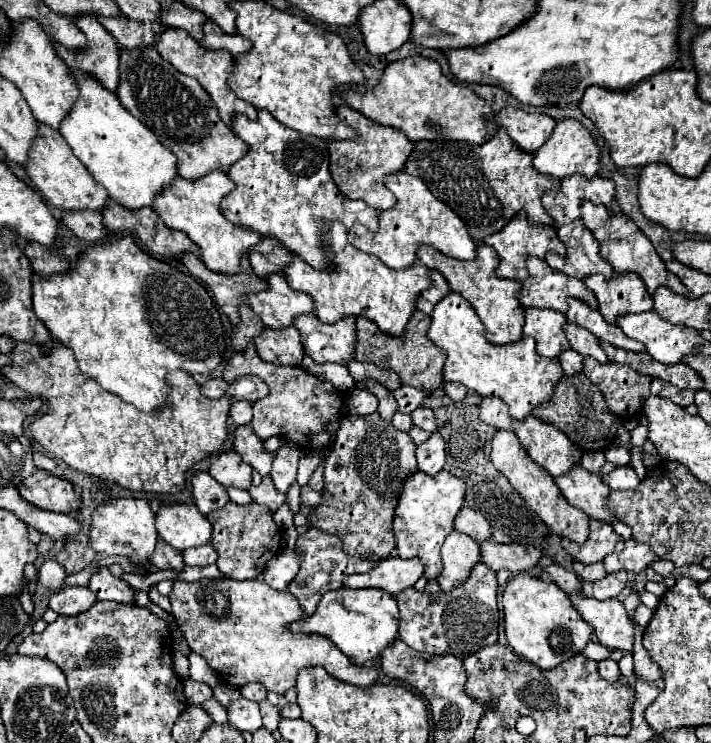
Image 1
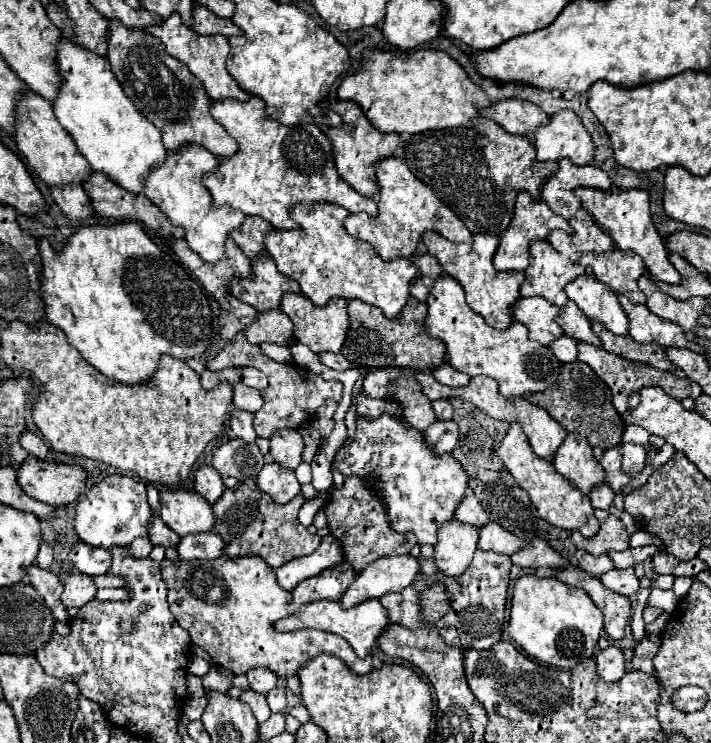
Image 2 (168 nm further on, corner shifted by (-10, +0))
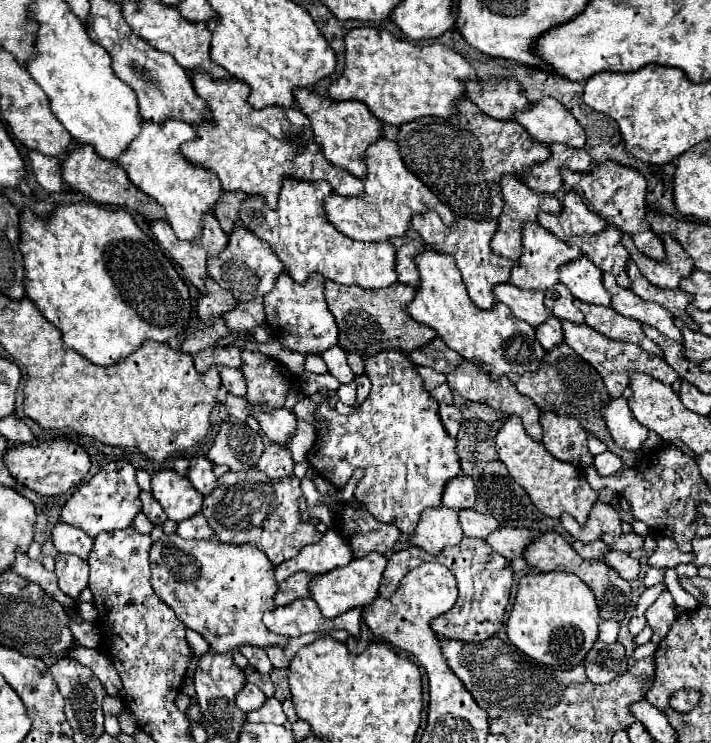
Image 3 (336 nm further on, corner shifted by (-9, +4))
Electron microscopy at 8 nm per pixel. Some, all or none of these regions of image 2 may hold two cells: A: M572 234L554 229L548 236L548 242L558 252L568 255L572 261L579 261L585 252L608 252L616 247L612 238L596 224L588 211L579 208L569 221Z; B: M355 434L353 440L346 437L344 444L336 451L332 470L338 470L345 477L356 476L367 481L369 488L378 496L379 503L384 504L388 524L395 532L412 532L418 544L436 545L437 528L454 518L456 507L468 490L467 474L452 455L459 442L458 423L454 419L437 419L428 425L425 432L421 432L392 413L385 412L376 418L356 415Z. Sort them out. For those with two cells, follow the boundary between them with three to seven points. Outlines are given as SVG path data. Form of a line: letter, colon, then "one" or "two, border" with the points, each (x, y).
A: one
B: two, border (425, 432), (425, 441), (437, 453), (451, 453)

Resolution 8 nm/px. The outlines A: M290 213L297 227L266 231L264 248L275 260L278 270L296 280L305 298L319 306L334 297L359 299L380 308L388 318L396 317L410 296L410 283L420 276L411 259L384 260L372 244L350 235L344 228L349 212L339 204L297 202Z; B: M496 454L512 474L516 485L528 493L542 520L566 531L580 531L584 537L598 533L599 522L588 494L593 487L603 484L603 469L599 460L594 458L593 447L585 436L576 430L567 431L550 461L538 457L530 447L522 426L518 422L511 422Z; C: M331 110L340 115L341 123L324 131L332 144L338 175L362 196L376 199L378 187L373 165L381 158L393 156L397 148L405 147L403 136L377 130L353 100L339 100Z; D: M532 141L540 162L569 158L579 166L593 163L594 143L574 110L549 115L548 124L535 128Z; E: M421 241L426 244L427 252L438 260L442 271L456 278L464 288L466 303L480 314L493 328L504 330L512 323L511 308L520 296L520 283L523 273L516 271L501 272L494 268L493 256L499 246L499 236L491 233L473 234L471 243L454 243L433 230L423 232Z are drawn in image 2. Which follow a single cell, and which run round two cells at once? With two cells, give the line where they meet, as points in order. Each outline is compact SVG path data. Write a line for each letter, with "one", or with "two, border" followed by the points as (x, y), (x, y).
A: one
B: two, border (551, 460), (559, 473), (587, 495)
C: one
D: one
E: one

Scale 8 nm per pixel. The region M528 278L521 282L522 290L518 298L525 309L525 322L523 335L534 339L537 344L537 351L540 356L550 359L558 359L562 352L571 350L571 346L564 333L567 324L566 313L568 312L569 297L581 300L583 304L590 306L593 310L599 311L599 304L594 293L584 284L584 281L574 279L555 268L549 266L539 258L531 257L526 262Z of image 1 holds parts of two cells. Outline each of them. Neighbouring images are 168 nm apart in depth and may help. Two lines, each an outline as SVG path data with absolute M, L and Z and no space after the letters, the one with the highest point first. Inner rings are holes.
M536 257L527 260L526 268L529 275L525 282L521 282L522 290L518 296L523 309L550 309L566 314L568 299L572 297L599 311L598 300L584 281L555 270Z
M525 308L523 335L534 339L540 356L558 359L562 352L571 350L564 333L566 315L550 309Z

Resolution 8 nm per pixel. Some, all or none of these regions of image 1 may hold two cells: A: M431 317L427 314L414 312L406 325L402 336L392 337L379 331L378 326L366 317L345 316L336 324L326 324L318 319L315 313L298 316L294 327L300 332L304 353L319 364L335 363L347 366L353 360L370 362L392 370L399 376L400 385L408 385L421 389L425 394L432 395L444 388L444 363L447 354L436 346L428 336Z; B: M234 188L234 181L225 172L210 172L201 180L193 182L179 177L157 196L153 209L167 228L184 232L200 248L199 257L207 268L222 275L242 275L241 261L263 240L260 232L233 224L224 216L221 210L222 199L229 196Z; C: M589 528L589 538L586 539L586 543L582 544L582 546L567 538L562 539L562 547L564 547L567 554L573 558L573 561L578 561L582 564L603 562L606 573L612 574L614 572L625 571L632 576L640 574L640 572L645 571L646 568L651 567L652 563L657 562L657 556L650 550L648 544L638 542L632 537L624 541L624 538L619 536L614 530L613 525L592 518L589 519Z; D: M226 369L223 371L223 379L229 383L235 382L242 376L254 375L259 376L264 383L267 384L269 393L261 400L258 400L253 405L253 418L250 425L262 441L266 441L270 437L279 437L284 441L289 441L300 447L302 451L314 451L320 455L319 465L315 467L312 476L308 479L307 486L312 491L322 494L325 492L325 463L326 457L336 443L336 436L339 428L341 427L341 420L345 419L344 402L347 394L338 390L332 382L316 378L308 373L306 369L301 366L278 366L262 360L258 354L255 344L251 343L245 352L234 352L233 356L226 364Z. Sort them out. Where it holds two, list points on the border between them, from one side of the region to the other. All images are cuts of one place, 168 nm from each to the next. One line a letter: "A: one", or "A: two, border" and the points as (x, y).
A: two, border (356, 317), (357, 339), (354, 352), (356, 359)
B: one
C: two, border (625, 541), (624, 547), (618, 553), (610, 553), (603, 561)
D: one

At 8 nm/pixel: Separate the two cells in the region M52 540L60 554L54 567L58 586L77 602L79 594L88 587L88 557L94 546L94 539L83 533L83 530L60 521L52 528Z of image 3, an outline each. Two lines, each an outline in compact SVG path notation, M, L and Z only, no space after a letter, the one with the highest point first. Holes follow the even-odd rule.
M63 521L52 528L52 540L60 555L75 555L85 561L88 561L94 546L94 539L87 533Z
M59 555L56 559L54 572L62 592L77 602L79 594L88 587L90 575L88 561L75 555Z

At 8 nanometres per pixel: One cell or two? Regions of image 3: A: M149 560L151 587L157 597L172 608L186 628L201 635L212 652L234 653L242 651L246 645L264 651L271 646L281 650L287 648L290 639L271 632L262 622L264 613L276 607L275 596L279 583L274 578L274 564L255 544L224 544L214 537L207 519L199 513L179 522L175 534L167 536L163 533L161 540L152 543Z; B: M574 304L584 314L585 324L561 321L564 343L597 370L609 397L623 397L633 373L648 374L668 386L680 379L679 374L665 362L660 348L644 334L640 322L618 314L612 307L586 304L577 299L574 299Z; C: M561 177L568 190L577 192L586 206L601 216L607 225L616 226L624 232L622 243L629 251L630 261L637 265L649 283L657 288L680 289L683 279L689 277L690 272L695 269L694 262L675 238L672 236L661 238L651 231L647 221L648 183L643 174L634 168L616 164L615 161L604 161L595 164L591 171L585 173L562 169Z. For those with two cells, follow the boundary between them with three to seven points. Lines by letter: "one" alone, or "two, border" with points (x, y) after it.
A: two, border (175, 533), (186, 539), (214, 538)
B: two, border (585, 324), (610, 339), (636, 343), (663, 359)
C: two, border (624, 234), (632, 239), (639, 250), (656, 261), (661, 261), (665, 256), (662, 238)

